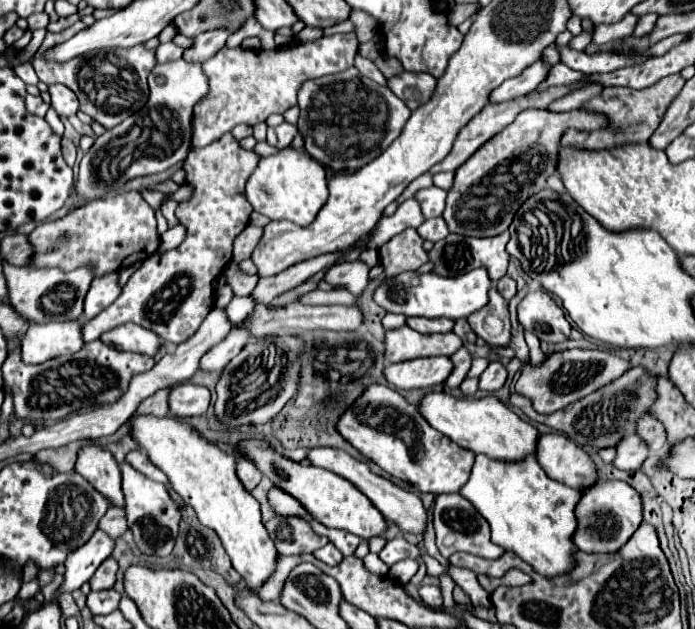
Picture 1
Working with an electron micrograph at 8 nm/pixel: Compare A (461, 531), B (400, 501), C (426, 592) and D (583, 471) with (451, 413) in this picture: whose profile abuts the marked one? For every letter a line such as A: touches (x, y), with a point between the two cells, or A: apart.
A: apart
B: apart
C: apart
D: touches (536, 443)

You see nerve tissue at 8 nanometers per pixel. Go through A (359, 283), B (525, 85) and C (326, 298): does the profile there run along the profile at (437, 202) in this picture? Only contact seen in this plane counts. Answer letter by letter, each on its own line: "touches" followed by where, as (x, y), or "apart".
A: apart
B: apart
C: apart

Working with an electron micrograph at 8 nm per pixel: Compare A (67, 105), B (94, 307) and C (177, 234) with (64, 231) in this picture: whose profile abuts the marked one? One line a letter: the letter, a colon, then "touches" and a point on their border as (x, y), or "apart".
A: apart
B: touches (106, 272)
C: touches (158, 245)

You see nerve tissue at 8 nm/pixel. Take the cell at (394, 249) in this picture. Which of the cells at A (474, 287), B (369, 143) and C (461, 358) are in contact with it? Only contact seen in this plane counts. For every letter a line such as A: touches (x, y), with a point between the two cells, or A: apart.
A: touches (400, 272)
B: apart
C: apart

